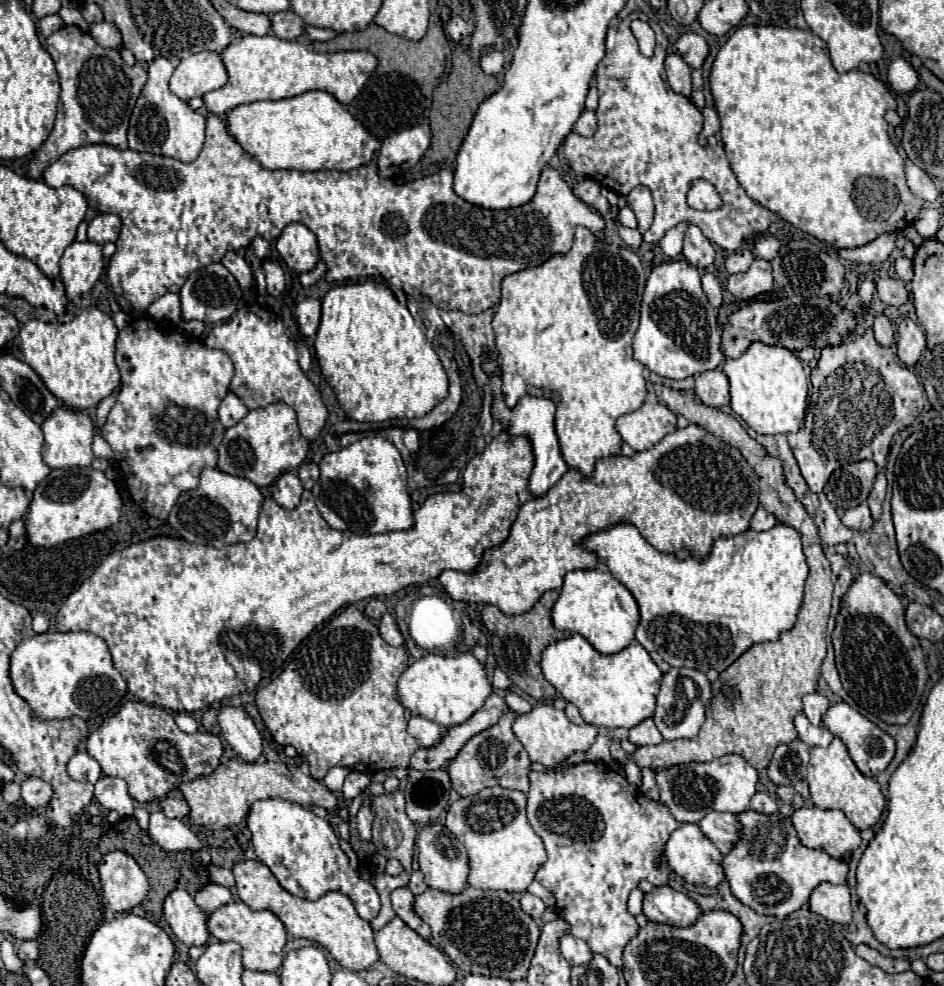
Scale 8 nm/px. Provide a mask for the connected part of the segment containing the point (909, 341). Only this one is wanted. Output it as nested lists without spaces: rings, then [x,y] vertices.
[[[905,318],[897,328],[897,356],[905,366],[915,366],[925,350],[925,334],[917,322]]]

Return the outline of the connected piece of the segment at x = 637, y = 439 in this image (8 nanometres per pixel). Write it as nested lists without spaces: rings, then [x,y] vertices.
[[[645,402],[639,410],[619,416],[615,428],[633,450],[649,450],[661,438],[675,432],[675,424],[677,418],[667,406]]]

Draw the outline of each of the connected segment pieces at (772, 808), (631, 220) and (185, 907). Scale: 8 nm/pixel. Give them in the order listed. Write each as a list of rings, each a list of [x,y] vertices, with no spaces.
[[[761,790],[751,798],[751,808],[761,814],[775,814],[779,810],[777,802],[767,792],[761,792]]]
[[[625,206],[625,208],[621,208],[621,210],[619,210],[617,220],[619,220],[619,224],[621,224],[621,226],[627,226],[627,228],[635,228],[635,226],[637,226],[635,214],[633,214],[633,210],[631,210],[629,206]]]
[[[173,890],[165,898],[163,918],[171,926],[177,940],[187,946],[205,946],[209,942],[207,914],[193,902],[191,894],[185,890]]]

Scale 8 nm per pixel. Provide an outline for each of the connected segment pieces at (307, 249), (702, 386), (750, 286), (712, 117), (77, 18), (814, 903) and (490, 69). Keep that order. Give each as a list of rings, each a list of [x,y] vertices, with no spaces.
[[[303,224],[285,226],[275,242],[275,248],[285,264],[295,272],[309,272],[319,260],[317,238]]]
[[[721,368],[707,370],[697,374],[695,378],[695,396],[715,408],[723,408],[729,404],[729,380],[725,378],[725,372]]]
[[[753,260],[751,268],[747,272],[737,272],[729,276],[727,290],[741,300],[749,300],[757,294],[771,292],[773,288],[773,276],[771,276],[771,264],[767,260]]]
[[[703,108],[703,118],[705,118],[705,124],[699,134],[699,142],[705,142],[709,136],[713,136],[719,130],[719,116],[715,108]]]
[[[61,8],[59,16],[67,26],[73,24],[73,26],[79,26],[81,30],[89,30],[89,24],[85,22],[85,18],[81,16],[81,12],[77,8]]]
[[[819,884],[809,900],[811,912],[839,924],[851,924],[851,890],[847,884]]]
[[[489,50],[481,58],[481,68],[483,68],[485,74],[495,76],[495,74],[499,74],[503,70],[503,66],[505,66],[505,58],[503,58],[503,54],[499,50]]]

